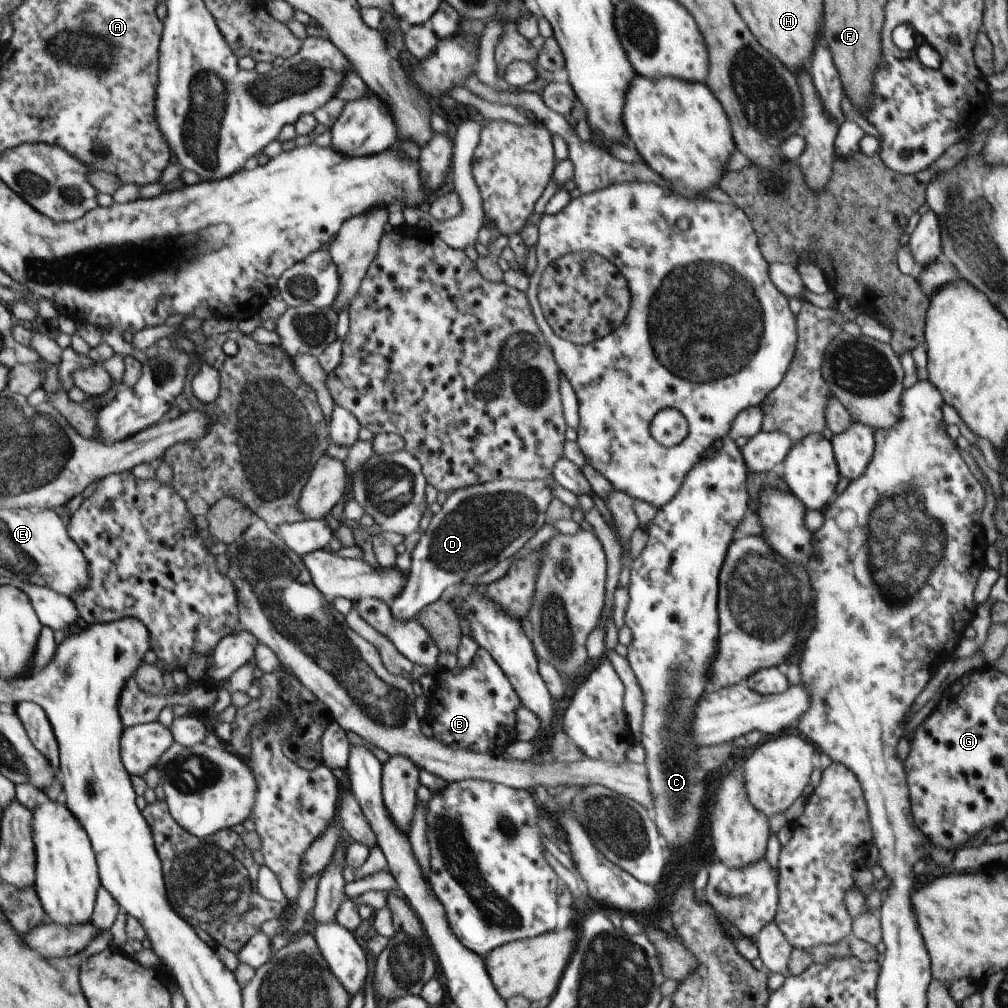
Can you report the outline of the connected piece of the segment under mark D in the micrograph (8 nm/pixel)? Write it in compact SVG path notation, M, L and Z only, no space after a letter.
M551 477L536 481L505 478L449 493L446 502L441 506L442 509L437 514L433 514L427 530L422 532L412 550L408 582L399 597L389 604L392 616L400 622L415 618L427 604L436 602L446 588L456 584L475 583L477 578L494 568L499 562L512 558L547 521L546 511L550 502L554 500L554 494L550 490L552 482L554 480Z

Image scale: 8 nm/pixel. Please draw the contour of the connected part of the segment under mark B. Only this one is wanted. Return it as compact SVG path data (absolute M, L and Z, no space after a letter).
M478 647L468 668L441 668L433 678L435 687L427 696L426 719L438 742L456 750L474 750L480 754L502 757L506 748L517 741L516 710L523 706L522 701L486 649Z

